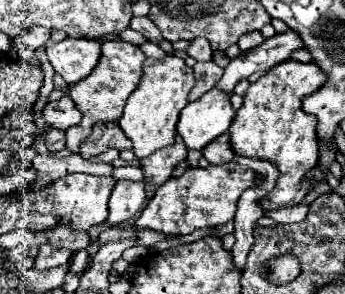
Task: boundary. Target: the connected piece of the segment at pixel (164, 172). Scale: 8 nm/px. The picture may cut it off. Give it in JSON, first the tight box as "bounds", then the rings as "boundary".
{"bounds":[140,135,186,187],"boundary":[[[176,135],[174,145],[166,147],[166,149],[160,149],[160,151],[152,153],[150,157],[146,157],[144,165],[140,161],[144,181],[150,181],[154,187],[164,185],[172,177],[172,171],[176,169],[176,165],[182,163],[184,159],[186,159],[186,145],[184,145],[182,137]]]}

